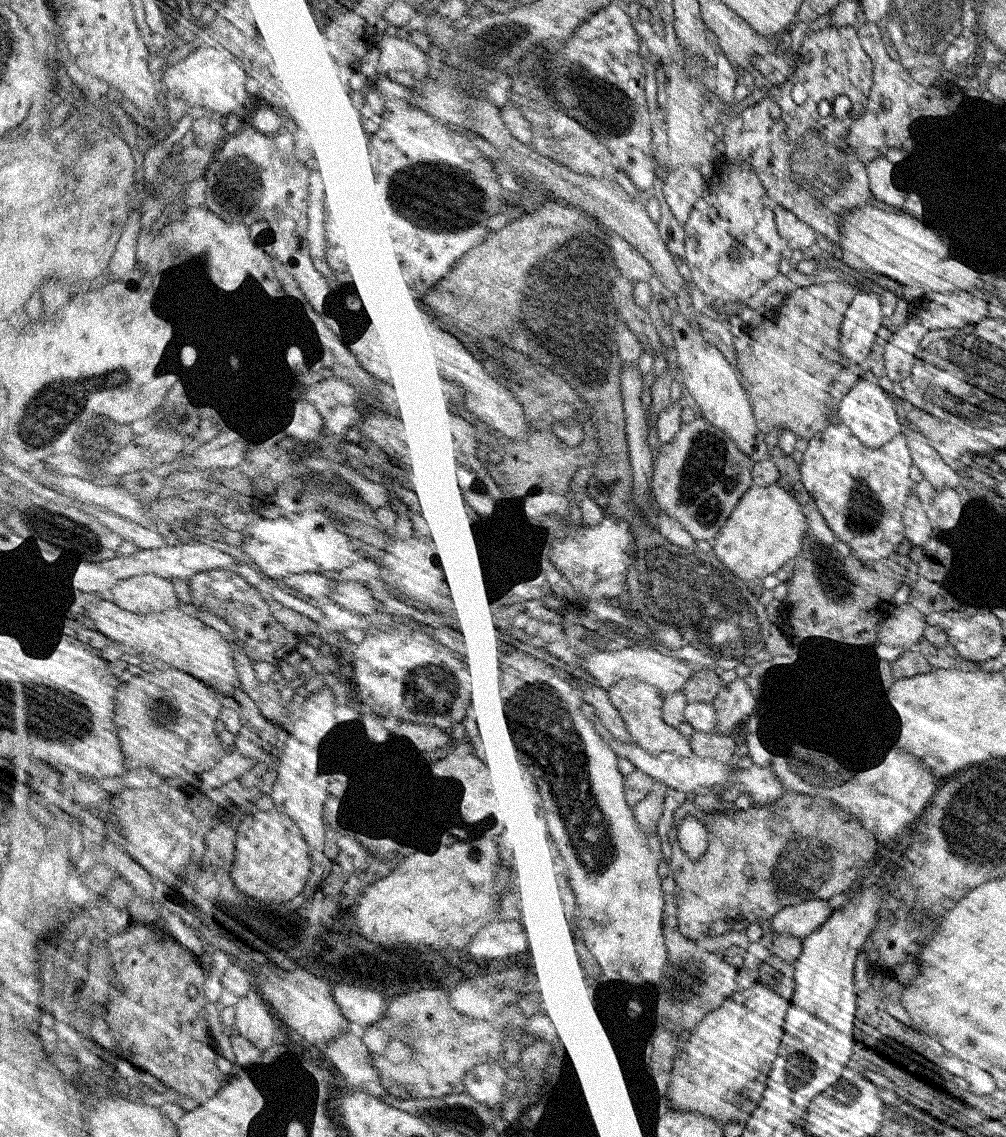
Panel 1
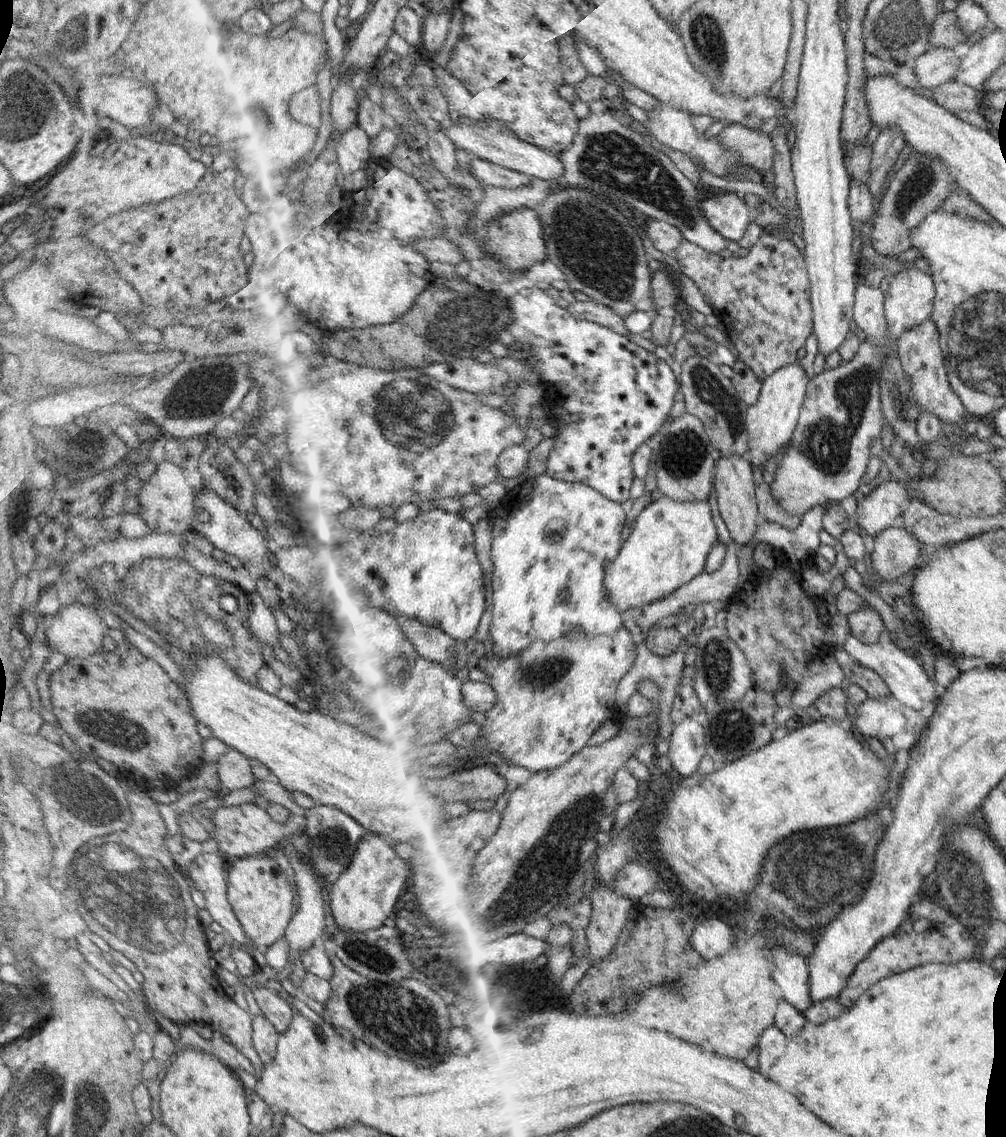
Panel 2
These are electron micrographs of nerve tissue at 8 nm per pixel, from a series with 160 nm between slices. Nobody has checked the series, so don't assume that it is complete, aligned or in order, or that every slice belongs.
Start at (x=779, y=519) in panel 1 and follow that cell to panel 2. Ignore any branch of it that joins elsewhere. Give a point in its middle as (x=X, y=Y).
(x=666, y=543)

